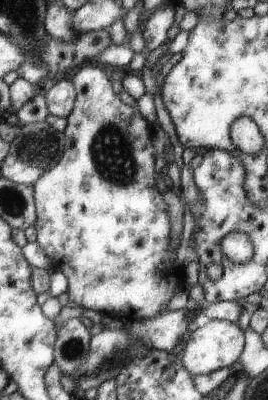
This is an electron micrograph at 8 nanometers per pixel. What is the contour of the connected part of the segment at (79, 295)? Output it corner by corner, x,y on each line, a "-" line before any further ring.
87,63
82,66
73,79
76,89
76,99
74,107
66,117
67,126
64,130
66,146
61,159
51,169
45,170
34,185
34,199
36,203
36,242
45,251
45,254
52,259
51,271
57,270
64,273
68,279
69,299
78,305
79,308
99,311
101,314
127,315
127,319
135,319
139,311
147,309
149,319
166,312
166,308
176,293
176,289
185,284
185,268
176,262
176,250
170,250
171,243
171,223
168,207
163,196
156,187
155,179
155,156
151,125
145,121
139,109
135,105
127,105
120,98
119,94
113,91
113,83
109,77
109,72
103,66

